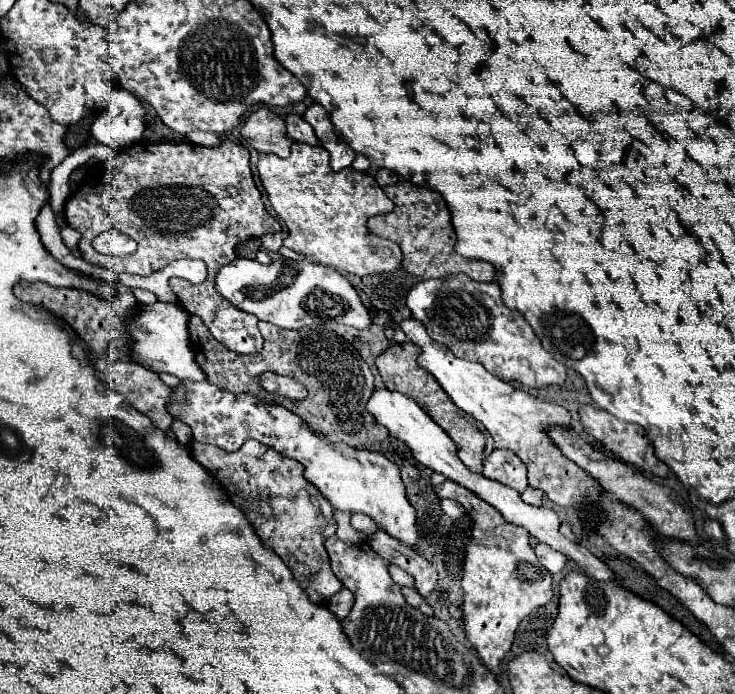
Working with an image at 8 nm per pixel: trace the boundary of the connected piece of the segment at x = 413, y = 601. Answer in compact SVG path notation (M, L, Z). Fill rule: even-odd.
M403 589L403 595L405 595L405 601L415 607L415 609L421 609L425 615L433 615L433 609L427 605L427 601L415 591L415 589Z

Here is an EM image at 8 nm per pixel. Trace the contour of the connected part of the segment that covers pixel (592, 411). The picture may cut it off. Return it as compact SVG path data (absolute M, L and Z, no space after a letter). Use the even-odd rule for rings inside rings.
M585 405L585 409L579 411L581 415L581 425L585 429L585 433L589 437L593 437L595 441L599 441L605 449L609 449L613 455L621 457L623 461L631 463L631 465L637 465L639 469L655 475L655 477L661 477L661 479L667 479L669 477L669 467L665 463L661 463L655 453L653 453L653 443L649 441L647 433L639 427L639 425L631 425L631 423L625 423L625 421L619 421L617 417L613 417L611 413L607 413L605 409L597 409L593 405Z

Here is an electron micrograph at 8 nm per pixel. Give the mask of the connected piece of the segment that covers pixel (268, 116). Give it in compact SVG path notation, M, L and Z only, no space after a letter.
M259 107L255 113L251 113L241 129L241 135L259 153L275 153L283 159L289 157L289 147L293 139L289 139L281 115L273 113L267 107Z

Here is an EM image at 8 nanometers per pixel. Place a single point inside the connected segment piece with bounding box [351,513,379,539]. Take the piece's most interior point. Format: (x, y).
(362, 523)

